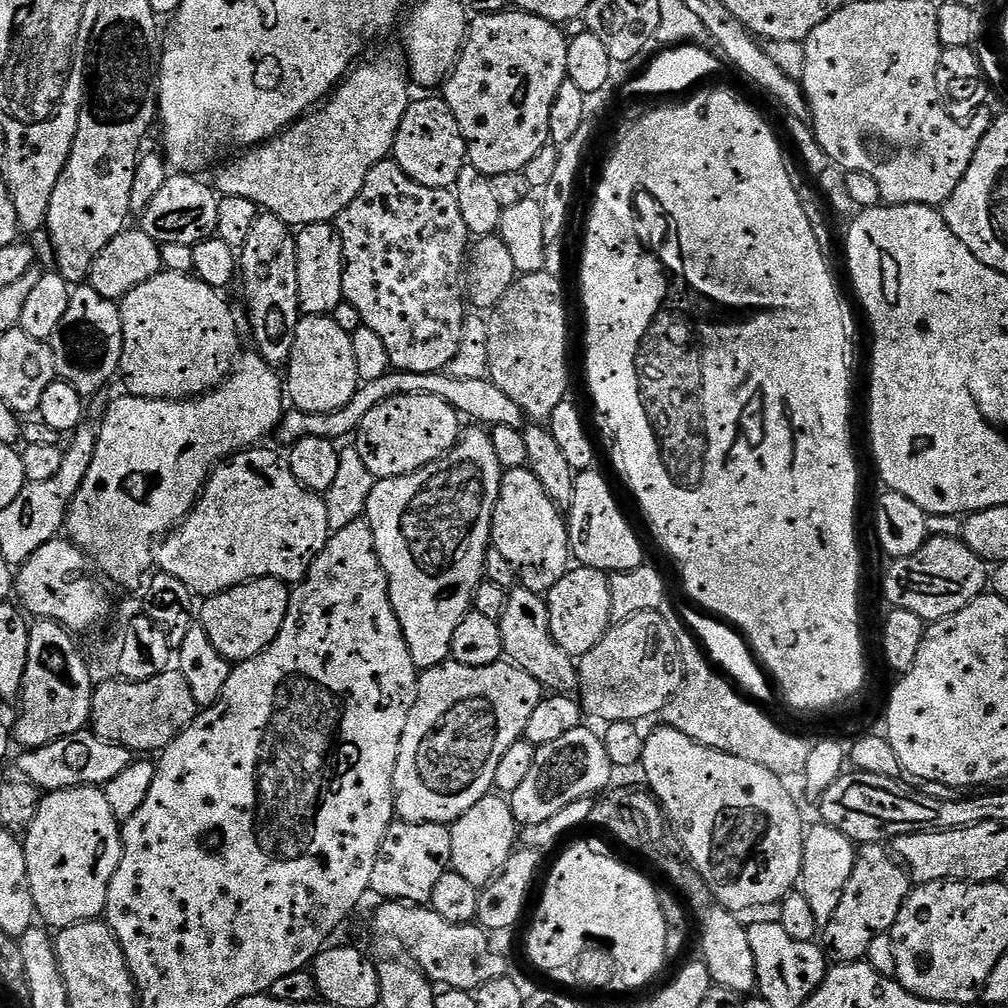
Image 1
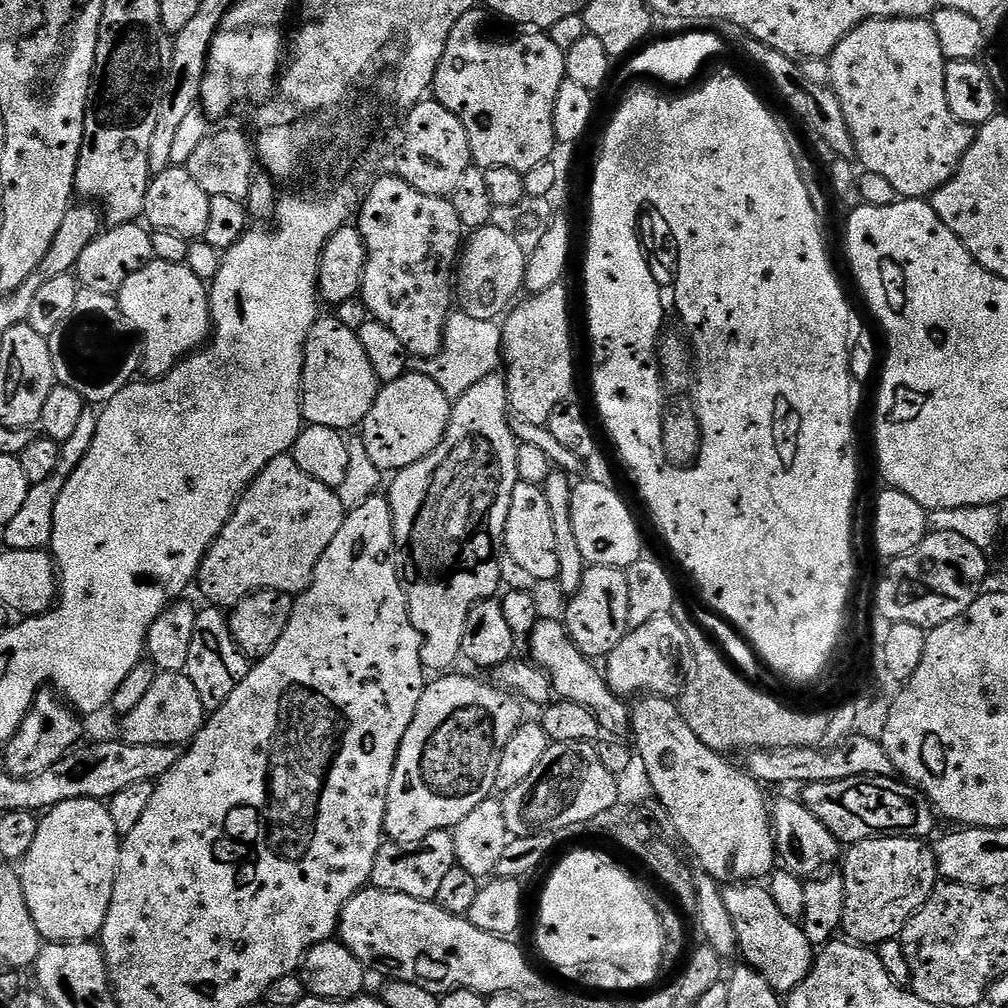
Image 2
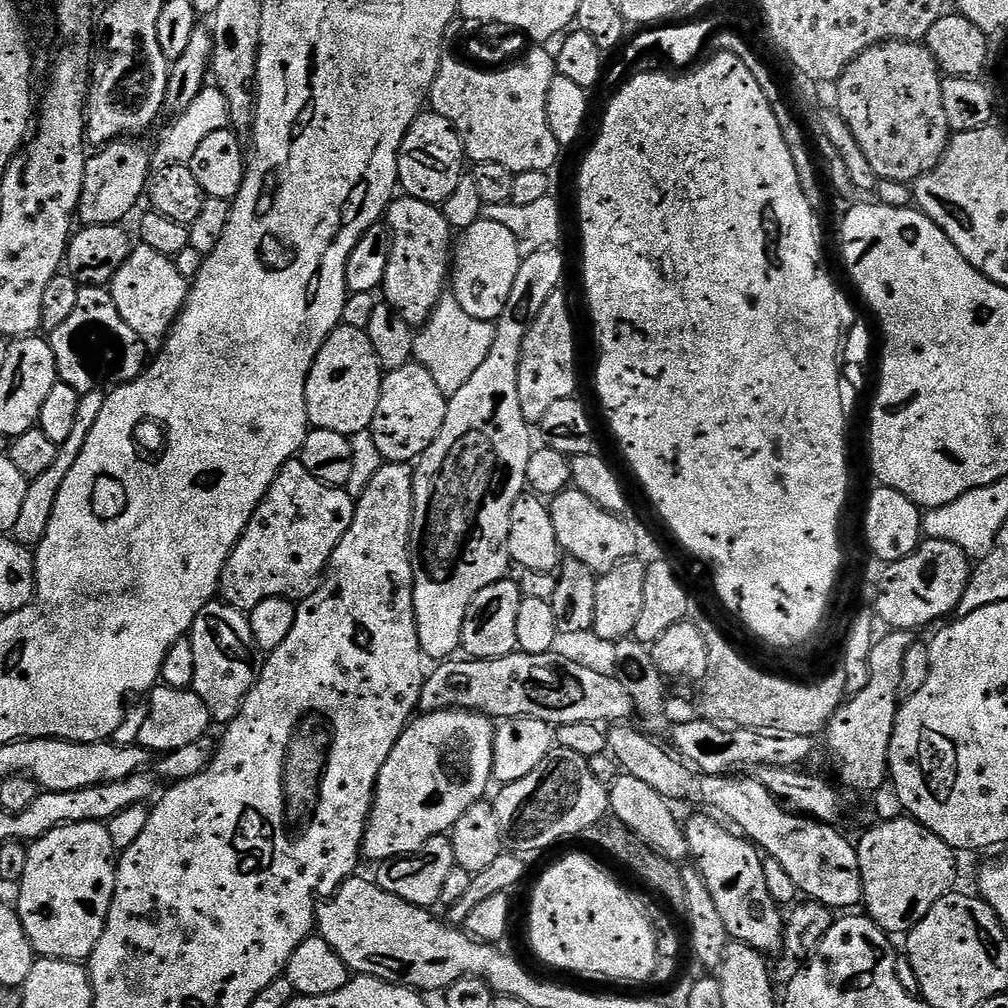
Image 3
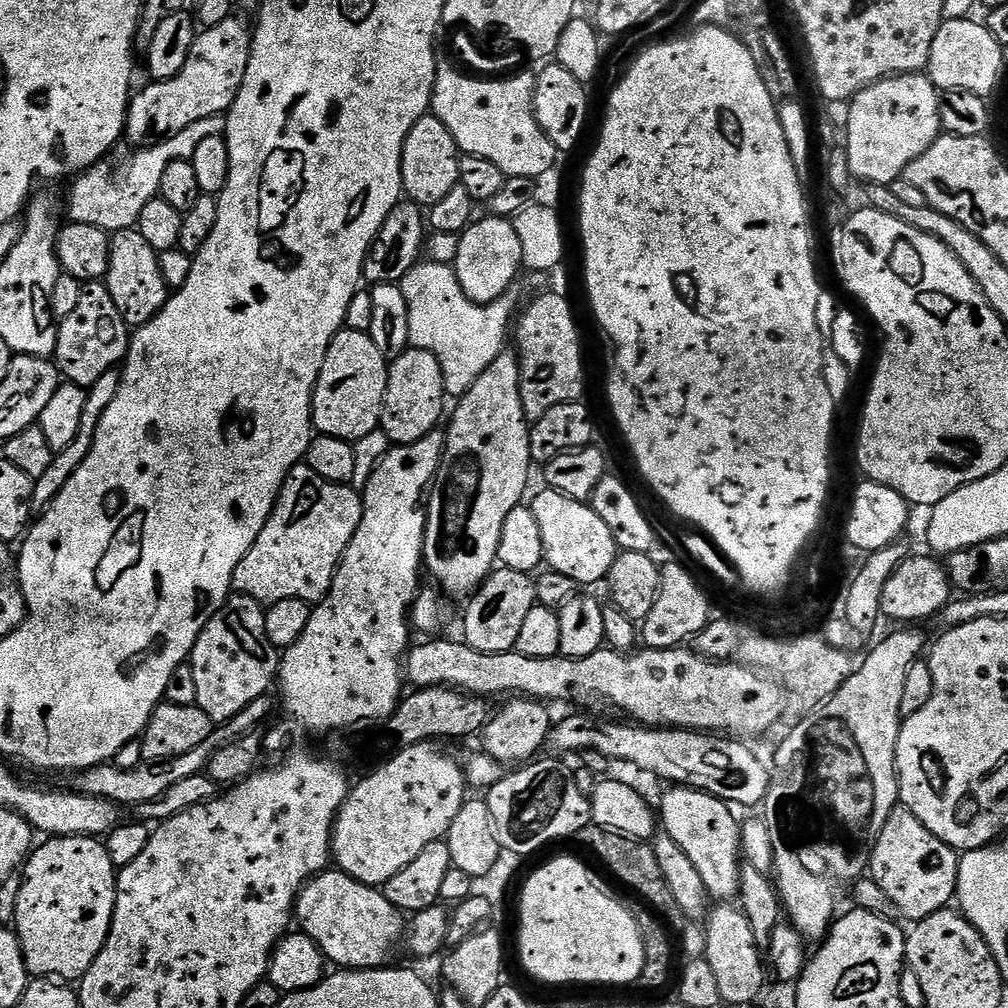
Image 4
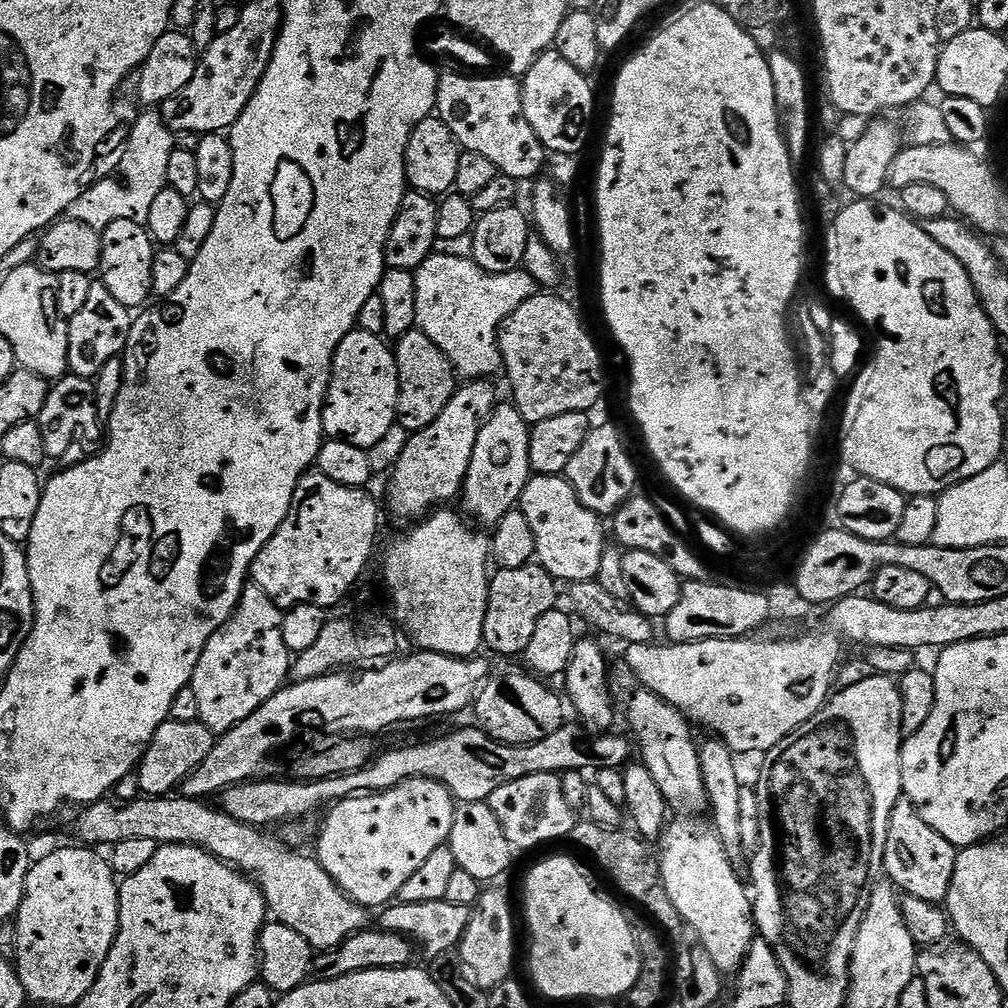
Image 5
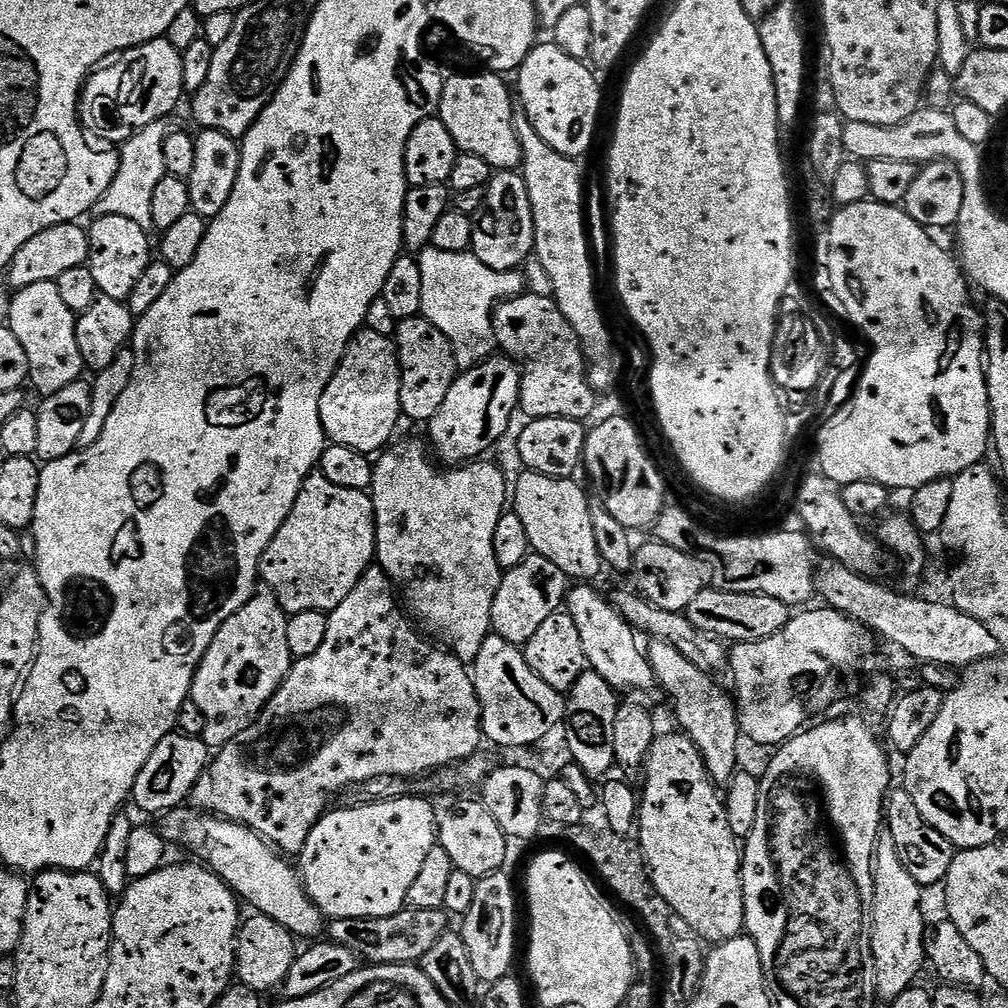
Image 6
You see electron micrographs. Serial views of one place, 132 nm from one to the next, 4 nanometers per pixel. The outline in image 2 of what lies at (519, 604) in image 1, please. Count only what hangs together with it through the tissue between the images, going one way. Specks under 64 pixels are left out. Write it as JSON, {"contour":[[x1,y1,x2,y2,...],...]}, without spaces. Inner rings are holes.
{"contour":[[537,619,531,636,527,637,526,644,532,651,531,663,537,664,550,678,553,691,561,701,577,703,584,707,597,720,601,733,612,738,620,738,630,728,630,708,621,697,617,696,608,685,605,673,596,672,596,668,589,657,583,656,578,646,568,636,568,630,559,619]]}

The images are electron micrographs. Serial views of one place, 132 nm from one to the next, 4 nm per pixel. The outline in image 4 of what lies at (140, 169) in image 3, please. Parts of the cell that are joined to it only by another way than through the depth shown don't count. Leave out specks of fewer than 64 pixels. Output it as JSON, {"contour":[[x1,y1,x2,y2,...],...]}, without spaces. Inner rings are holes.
{"contour":[[233,14,226,18,226,22,218,22,218,26,204,28,194,42,194,46,188,55,186,66,179,74,169,80,157,80,148,82,144,89,137,91,131,97,128,105,128,121,124,123,126,140,136,144,132,146,147,146,153,142,168,139,174,134,182,134,186,126,194,122,202,122,202,118,211,116,224,116,232,107,234,98,242,90,242,78,246,78,246,68,251,58,253,29,243,20,245,17,240,14]]}

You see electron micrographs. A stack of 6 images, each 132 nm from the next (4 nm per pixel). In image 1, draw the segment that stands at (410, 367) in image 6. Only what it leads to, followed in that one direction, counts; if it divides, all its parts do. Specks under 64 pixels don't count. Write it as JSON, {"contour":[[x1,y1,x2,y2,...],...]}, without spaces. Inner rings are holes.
{"contour":[[395,396,370,410,362,418,359,428,354,433,354,445,366,464,366,469,376,480,385,480,391,476,404,476,407,472,419,472,427,464,433,464,441,456,455,448,462,435,462,417,455,412,442,398,437,396]]}

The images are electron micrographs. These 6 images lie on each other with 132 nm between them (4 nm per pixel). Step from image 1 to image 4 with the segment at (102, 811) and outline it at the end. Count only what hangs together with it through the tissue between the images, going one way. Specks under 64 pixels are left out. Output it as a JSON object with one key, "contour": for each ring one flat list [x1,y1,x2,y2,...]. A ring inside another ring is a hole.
{"contour":[[54,836,43,842,41,848,33,847,22,868,14,931,20,937,24,961,33,977,76,982,90,970,110,934,118,869,110,862,107,843,95,836]]}

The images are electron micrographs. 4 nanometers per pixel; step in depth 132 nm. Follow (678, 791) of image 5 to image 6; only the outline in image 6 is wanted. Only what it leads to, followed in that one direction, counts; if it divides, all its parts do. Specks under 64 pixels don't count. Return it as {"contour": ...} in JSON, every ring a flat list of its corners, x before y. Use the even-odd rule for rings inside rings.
{"contour":[[584,582,573,587,566,597,566,611,574,618,578,626,578,635,582,637,582,650,587,667,596,672,617,693,648,692,657,687,656,675,648,661,648,653,636,639,638,633,622,618,622,614,613,606,607,595,603,596,591,583]]}

